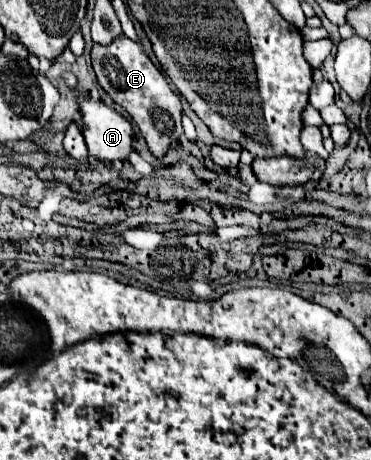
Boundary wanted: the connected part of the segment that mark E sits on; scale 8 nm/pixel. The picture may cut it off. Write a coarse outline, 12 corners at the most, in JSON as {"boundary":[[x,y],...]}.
{"boundary":[[127,36],[93,44],[101,88],[161,160],[183,136],[181,96]]}

